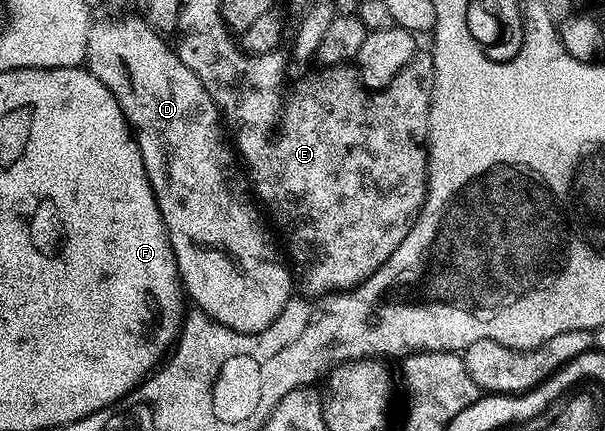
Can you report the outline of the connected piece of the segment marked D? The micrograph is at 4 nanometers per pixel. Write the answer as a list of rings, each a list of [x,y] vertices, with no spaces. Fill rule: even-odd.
[[[142,19],[127,21],[121,25],[96,24],[94,28],[92,28],[91,38],[88,41],[87,61],[89,64],[89,71],[93,76],[99,79],[101,83],[109,89],[112,96],[115,97],[121,111],[127,116],[128,125],[131,126],[134,132],[135,141],[139,144],[139,150],[141,151],[141,159],[145,163],[145,171],[147,172],[147,178],[151,184],[151,190],[157,199],[157,207],[161,211],[161,219],[167,228],[169,243],[173,247],[173,255],[177,259],[179,279],[183,282],[186,296],[190,298],[190,300],[192,297],[192,299],[199,304],[196,306],[198,306],[202,312],[208,313],[217,323],[221,323],[225,327],[229,327],[238,333],[260,333],[261,331],[265,331],[265,327],[272,325],[277,319],[277,315],[281,315],[281,311],[287,306],[288,301],[291,300],[293,296],[293,290],[291,290],[291,281],[293,285],[293,273],[289,268],[288,262],[284,260],[284,258],[284,262],[279,258],[279,253],[275,250],[274,243],[271,242],[272,230],[270,228],[267,230],[266,227],[263,226],[264,214],[261,212],[260,206],[257,204],[256,198],[249,188],[248,178],[245,176],[244,170],[237,160],[236,150],[233,148],[228,134],[227,137],[223,134],[225,125],[221,120],[221,114],[218,107],[213,103],[209,91],[205,91],[201,79],[197,79],[197,75],[193,75],[193,71],[189,71],[189,67],[185,67],[185,63],[181,63],[178,52],[176,52],[172,46],[170,49],[163,41],[166,40]]]

